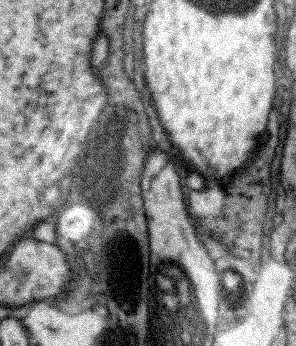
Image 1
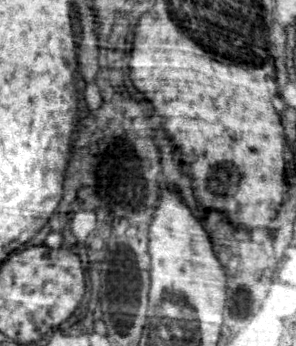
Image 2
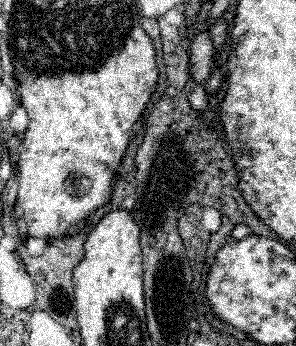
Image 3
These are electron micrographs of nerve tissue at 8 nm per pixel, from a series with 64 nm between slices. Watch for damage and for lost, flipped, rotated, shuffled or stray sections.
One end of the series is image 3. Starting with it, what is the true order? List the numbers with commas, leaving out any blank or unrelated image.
3, 2, 1

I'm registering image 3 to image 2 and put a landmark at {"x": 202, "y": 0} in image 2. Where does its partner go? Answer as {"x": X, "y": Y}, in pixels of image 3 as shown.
{"x": 88, "y": 5}

